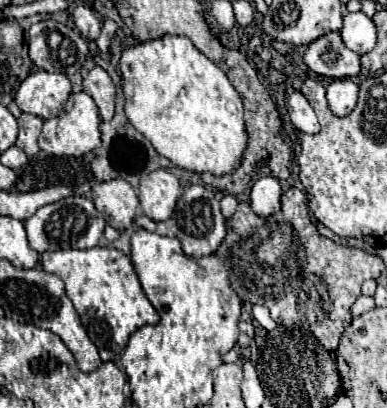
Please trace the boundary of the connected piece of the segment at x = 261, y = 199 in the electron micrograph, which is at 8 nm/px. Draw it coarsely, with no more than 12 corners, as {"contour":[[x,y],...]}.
{"contour":[[272,175],[252,185],[250,205],[256,215],[280,211],[280,183]]}

